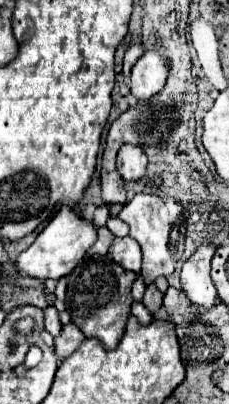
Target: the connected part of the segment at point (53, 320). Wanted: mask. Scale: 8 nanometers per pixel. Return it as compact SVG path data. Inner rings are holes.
M51 305L51 307L47 307L45 309L45 329L53 335L53 337L57 337L59 333L61 333L61 323L59 323L59 313L57 313L57 309Z

